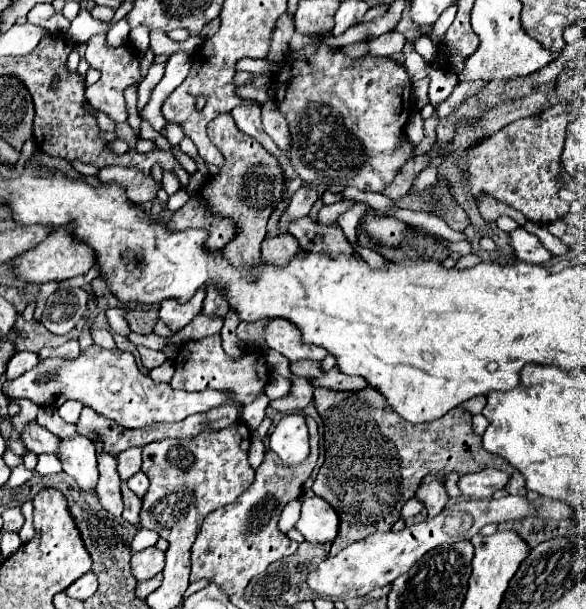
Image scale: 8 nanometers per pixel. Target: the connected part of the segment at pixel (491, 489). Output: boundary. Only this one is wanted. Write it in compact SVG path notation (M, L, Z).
M487 468L475 474L467 474L459 478L459 488L463 492L463 496L471 496L471 498L491 498L497 490L505 488L505 484L509 482L509 474L503 470L495 470L495 468Z

